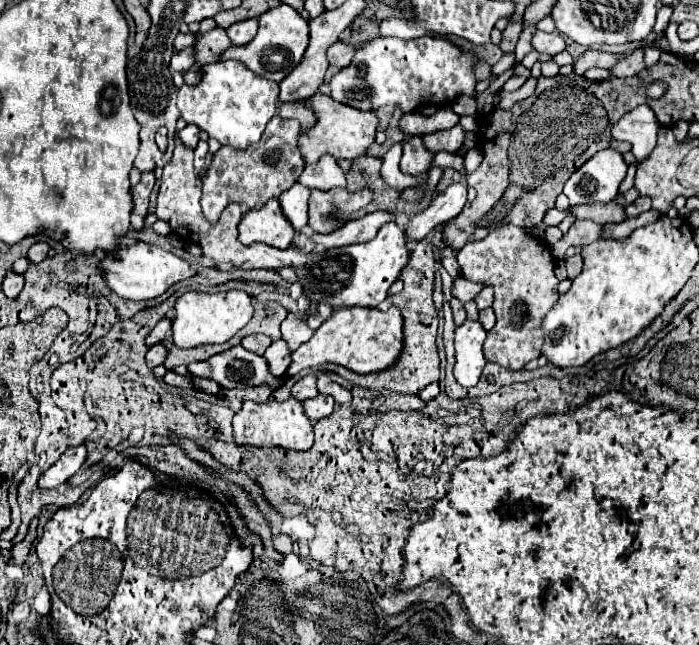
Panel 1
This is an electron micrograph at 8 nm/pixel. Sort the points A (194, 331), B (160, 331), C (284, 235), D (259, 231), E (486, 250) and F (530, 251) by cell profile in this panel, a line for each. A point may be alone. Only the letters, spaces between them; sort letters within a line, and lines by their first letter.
A
B
C D
E F

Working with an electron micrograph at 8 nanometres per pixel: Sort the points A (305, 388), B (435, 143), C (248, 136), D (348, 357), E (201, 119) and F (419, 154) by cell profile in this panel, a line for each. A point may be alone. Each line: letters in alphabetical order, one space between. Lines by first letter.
A
B
C E
D
F

